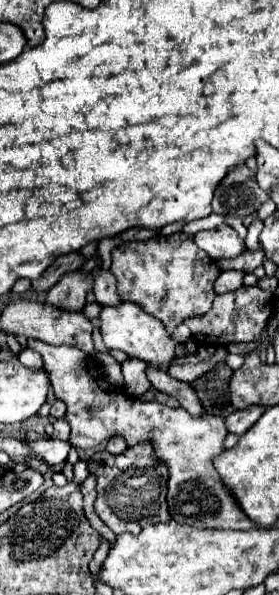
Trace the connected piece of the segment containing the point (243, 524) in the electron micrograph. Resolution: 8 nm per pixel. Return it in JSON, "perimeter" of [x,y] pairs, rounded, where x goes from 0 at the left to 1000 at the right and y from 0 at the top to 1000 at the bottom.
{"perimeter":[[[100,570],[100,583],[136,590],[158,603],[158,620],[179,634],[179,647],[194,654],[201,671],[222,671],[244,687],[237,687],[237,708],[258,718],[251,728],[251,745],[265,751],[301,751],[301,755],[330,755],[351,751],[366,741],[394,738],[401,731],[437,731],[459,741],[459,751],[502,745],[502,741],[545,741],[559,765],[595,775],[602,792],[609,792],[609,808],[602,808],[602,855],[609,866],[631,879],[652,882],[681,882],[703,889],[910,889],[925,886],[918,879],[903,879],[882,862],[867,859],[867,852],[853,849],[846,835],[832,835],[824,822],[789,808],[789,798],[767,785],[767,768],[781,768],[803,758],[803,738],[817,731],[810,721],[810,708],[803,701],[774,701],[774,697],[731,697],[731,701],[695,701],[681,697],[667,687],[652,684],[602,684],[581,677],[509,677],[466,664],[452,664],[444,657],[409,654],[401,647],[387,647],[380,640],[351,640],[351,634],[337,630],[337,607],[330,600],[301,600],[287,587],[272,583],[244,583],[244,580],[179,580],[158,576],[143,570]]]}

